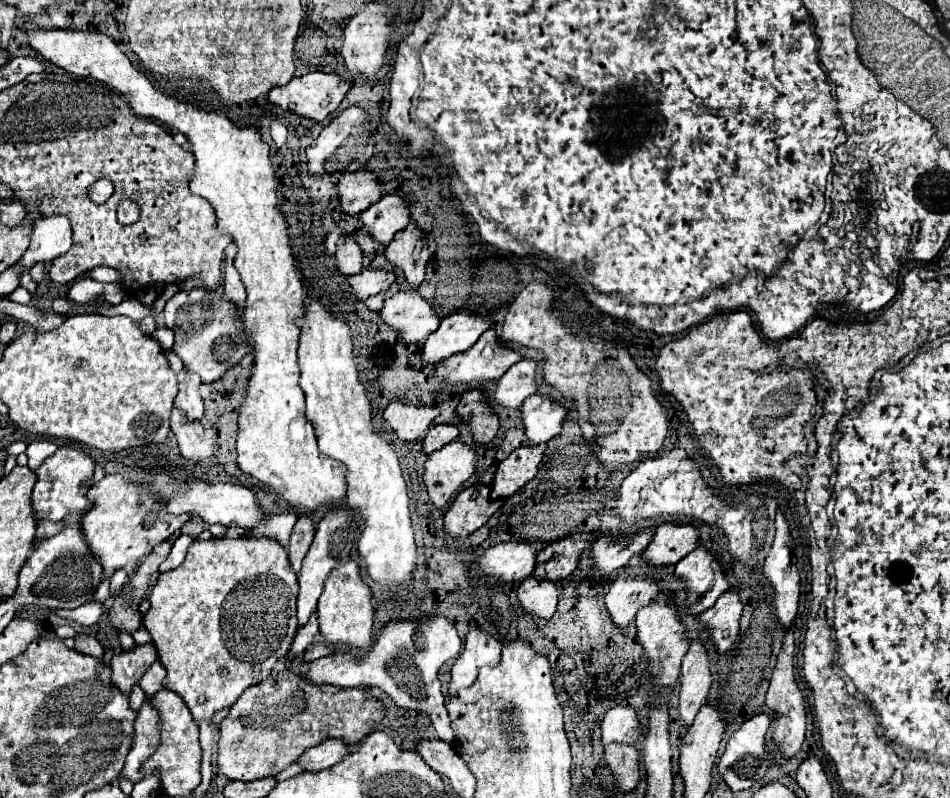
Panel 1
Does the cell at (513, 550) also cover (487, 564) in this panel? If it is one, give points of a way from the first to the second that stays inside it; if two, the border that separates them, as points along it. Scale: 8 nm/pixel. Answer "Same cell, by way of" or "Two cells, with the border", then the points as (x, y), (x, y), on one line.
Same cell, by way of (501, 560)

